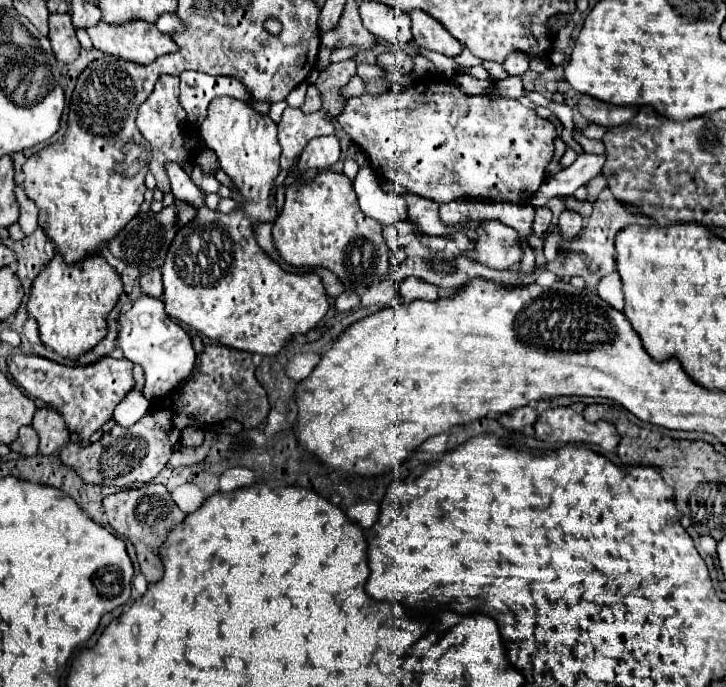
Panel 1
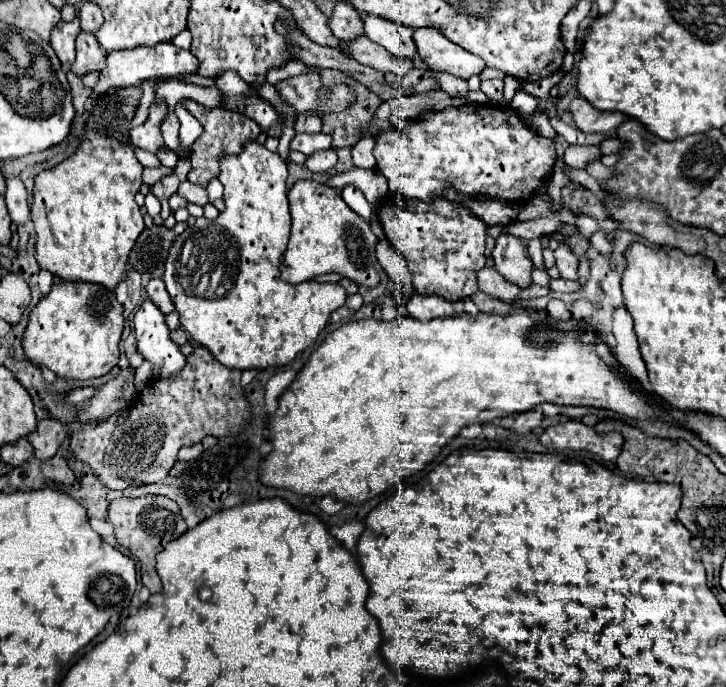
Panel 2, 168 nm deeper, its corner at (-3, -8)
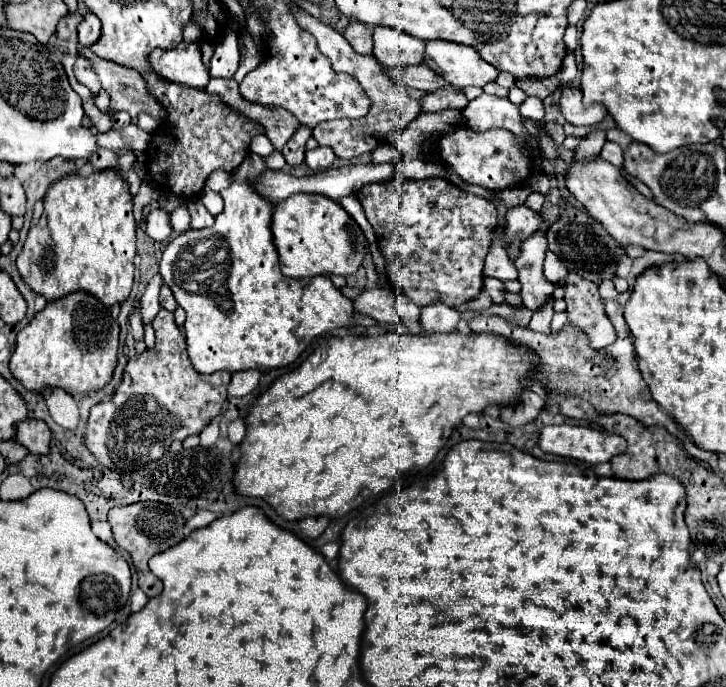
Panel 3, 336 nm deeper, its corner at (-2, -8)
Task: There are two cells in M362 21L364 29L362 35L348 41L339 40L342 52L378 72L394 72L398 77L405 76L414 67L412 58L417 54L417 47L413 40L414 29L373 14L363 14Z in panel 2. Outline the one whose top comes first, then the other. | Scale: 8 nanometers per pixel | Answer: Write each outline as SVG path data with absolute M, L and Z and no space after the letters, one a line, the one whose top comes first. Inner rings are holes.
M363 14L362 21L363 34L381 48L388 50L390 55L400 59L412 59L417 54L413 28L373 14Z
M363 33L352 40L339 40L339 46L348 57L378 72L394 72L396 76L401 77L414 67L412 59L400 59L390 55L388 50L369 40Z

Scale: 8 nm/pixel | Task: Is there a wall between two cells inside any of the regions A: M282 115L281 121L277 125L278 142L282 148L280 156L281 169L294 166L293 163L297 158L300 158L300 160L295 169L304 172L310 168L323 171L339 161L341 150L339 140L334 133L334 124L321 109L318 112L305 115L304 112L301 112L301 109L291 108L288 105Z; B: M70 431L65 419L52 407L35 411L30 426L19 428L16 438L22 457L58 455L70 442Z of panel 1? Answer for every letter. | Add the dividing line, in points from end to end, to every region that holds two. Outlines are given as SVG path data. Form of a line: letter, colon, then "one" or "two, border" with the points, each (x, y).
A: two, border (334, 134), (330, 133), (313, 137), (304, 146), (299, 157)
B: two, border (31, 425), (38, 439), (38, 454)

